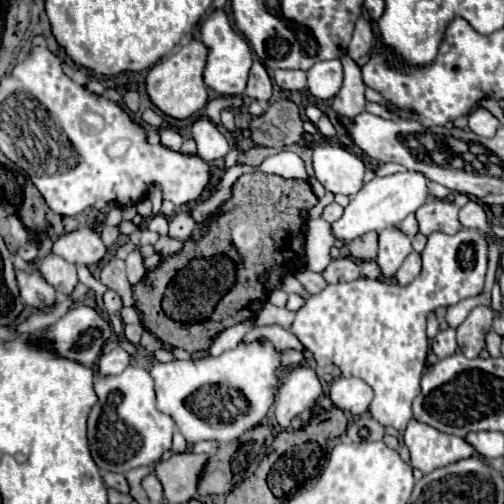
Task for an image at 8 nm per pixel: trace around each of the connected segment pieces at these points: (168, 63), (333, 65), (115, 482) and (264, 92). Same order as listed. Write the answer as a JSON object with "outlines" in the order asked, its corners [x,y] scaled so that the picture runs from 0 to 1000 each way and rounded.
{"outlines":[[[[377,77],[369,89],[361,89],[349,105],[333,109],[317,125],[310,125],[290,153],[290,177],[302,196],[302,204],[329,228],[349,232],[349,236],[369,236],[409,212],[413,204],[413,173],[405,165],[405,133],[413,117],[417,97],[393,81]]],[[[671,117],[635,121],[611,137],[611,181],[631,196],[659,196],[679,165],[679,125]]],[[[210,942],[206,954],[210,954],[214,966],[226,966],[226,970],[234,970],[242,978],[254,978],[254,958],[250,958],[246,942]]],[[[508,117],[500,137],[496,137],[496,153],[492,153],[492,173],[488,173],[488,188],[528,204],[540,192],[540,161],[524,137],[524,129]]]]}

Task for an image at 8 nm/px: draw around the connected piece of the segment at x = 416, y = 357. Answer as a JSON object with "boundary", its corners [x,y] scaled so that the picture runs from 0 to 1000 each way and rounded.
{"boundary":[[[913,454],[901,466],[885,466],[885,462],[857,462],[849,470],[853,478],[845,482],[841,498],[837,498],[837,542],[806,569],[794,569],[786,558],[766,558],[766,554],[730,554],[730,550],[714,550],[706,558],[694,562],[667,562],[667,565],[647,565],[647,573],[623,589],[615,589],[615,597],[587,621],[583,645],[579,645],[579,661],[595,673],[595,681],[623,704],[631,728],[643,728],[651,720],[663,720],[679,732],[683,748],[710,748],[718,756],[726,756],[738,772],[742,772],[742,796],[734,800],[734,819],[746,835],[754,835],[762,847],[782,847],[786,855],[802,855],[802,847],[810,843],[810,835],[817,831],[817,796],[825,792],[825,784],[833,780],[833,752],[837,752],[837,736],[845,728],[845,704],[853,696],[853,681],[845,669],[845,633],[853,621],[861,621],[869,609],[877,605],[905,605],[917,593],[929,589],[944,589],[956,581],[960,573],[960,550],[968,538],[968,474],[960,470],[960,462],[952,462],[948,454]]]}

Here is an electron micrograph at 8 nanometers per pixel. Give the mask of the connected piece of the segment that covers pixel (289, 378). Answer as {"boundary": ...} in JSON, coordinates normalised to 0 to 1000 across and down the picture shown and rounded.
{"boundary":[[[599,720],[575,732],[548,788],[548,831],[556,847],[575,847],[575,835],[615,808],[639,784],[635,744],[623,728]]]}

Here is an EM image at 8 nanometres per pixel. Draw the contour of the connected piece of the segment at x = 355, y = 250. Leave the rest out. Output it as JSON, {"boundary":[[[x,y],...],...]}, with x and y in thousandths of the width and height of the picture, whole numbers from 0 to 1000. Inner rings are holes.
{"boundary":[[[734,458],[734,462],[702,474],[690,494],[694,494],[694,506],[702,514],[746,518],[746,506],[750,506],[750,466],[746,466],[746,458]]]}

